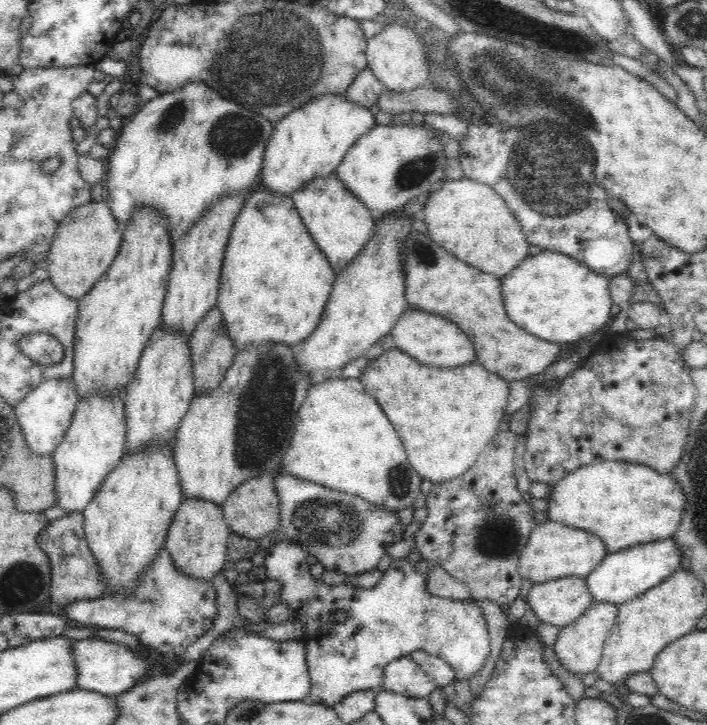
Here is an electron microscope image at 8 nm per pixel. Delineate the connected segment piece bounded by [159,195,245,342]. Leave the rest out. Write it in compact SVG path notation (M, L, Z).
M224 195L211 204L204 218L190 232L173 244L172 262L168 274L168 285L163 303L160 327L164 331L178 331L189 342L196 325L216 307L219 292L220 268L228 232L243 208L244 195Z

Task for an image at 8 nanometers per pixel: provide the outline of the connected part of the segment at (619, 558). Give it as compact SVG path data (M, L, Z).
M672 537L651 543L635 544L622 551L607 553L596 568L589 572L586 586L592 602L619 605L662 583L662 580L681 566L681 548Z

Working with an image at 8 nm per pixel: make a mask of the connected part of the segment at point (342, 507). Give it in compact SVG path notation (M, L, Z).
M276 475L272 487L278 495L282 538L314 554L328 571L357 575L372 570L386 554L386 548L402 540L404 527L396 512L356 495L333 491L292 475Z

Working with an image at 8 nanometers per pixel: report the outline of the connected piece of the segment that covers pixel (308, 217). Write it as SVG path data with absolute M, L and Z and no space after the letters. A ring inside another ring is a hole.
M332 173L322 180L312 180L298 192L291 194L301 222L312 235L316 247L324 253L332 271L338 276L351 264L356 255L366 246L375 229L374 217L358 199L350 193Z

